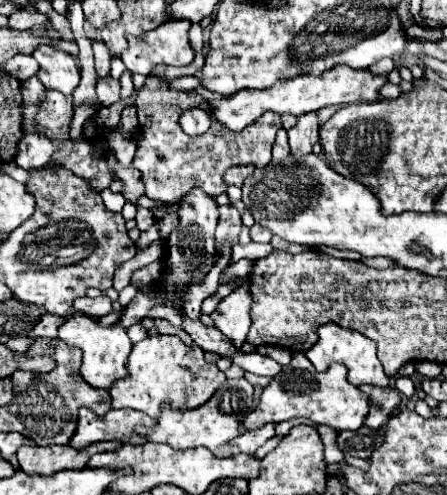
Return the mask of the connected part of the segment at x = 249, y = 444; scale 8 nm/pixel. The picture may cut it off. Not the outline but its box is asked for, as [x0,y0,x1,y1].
[233,424,275,454]

